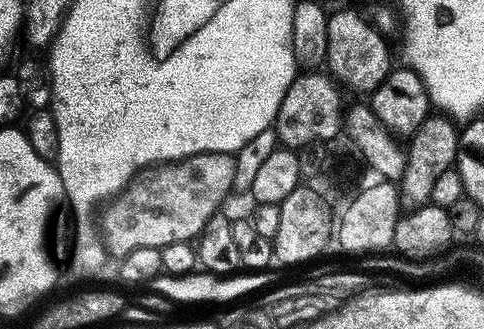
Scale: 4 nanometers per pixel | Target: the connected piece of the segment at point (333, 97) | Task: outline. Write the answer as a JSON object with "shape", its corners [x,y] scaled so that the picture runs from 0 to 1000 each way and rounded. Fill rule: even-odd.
{"shape":[[[636,213],[614,228],[583,298],[583,322],[566,368],[566,401],[579,410],[576,435],[614,456],[649,422],[686,432],[715,365],[715,313],[702,295],[705,258],[684,228],[661,213]]]}

